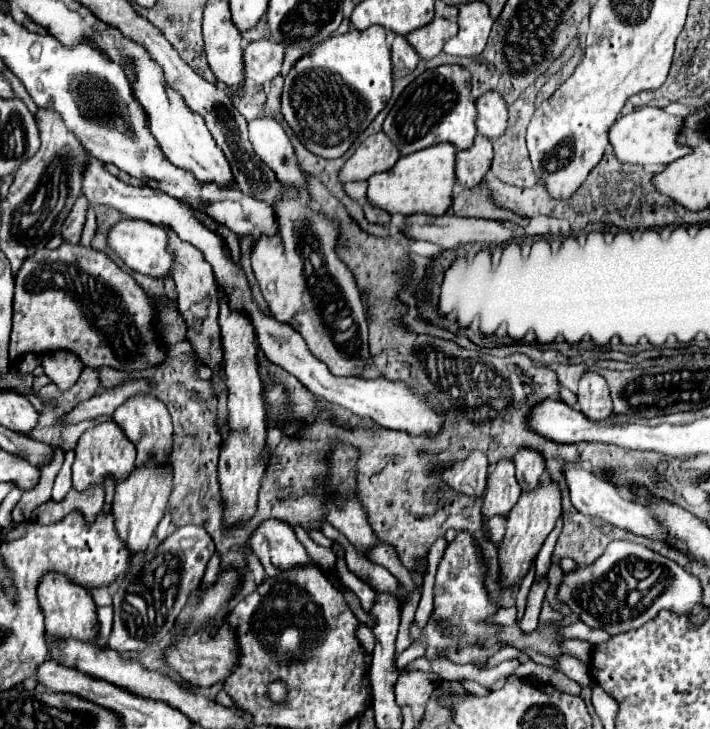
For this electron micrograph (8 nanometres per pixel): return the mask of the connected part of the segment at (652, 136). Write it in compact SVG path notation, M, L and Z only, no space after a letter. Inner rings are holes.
M641 108L633 110L631 114L621 116L615 120L615 124L609 128L609 142L613 146L613 152L619 162L623 164L639 164L639 166L651 166L651 164L667 164L673 162L685 154L689 154L689 148L677 144L677 132L681 128L681 118L669 116L659 108Z

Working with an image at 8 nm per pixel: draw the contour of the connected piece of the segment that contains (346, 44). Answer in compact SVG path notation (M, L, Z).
M385 28L349 30L321 42L289 70L281 94L281 114L309 152L321 158L339 158L385 108L391 86Z

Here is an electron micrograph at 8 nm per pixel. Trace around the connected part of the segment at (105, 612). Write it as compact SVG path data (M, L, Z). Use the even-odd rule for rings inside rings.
M111 606L97 608L97 616L99 616L99 636L103 642L107 642L113 626L113 608Z

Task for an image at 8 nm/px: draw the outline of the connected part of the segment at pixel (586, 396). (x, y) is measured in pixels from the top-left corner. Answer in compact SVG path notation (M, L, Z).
M583 372L579 380L579 408L591 420L607 420L611 416L613 404L607 392L607 382L597 372Z

